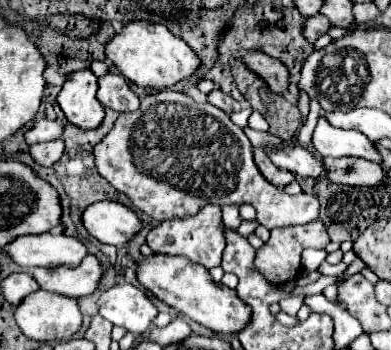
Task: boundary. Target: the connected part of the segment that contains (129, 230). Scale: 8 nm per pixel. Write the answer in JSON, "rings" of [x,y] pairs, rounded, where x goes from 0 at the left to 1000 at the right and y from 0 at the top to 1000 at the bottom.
{"rings":[[[243,577],[212,606],[217,657],[263,697],[309,703],[330,691],[361,651],[345,606],[304,577]]]}

